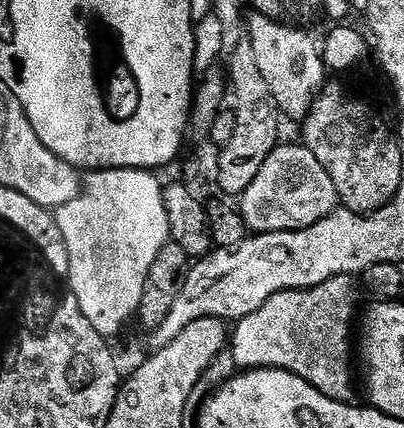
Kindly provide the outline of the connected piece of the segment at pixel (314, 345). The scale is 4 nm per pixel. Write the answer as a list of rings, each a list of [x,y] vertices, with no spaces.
[[[333,276],[320,286],[272,294],[258,310],[252,310],[252,314],[233,325],[228,351],[235,369],[288,370],[328,398],[353,401],[354,392],[350,389],[350,327],[356,324],[353,283],[349,276]]]

